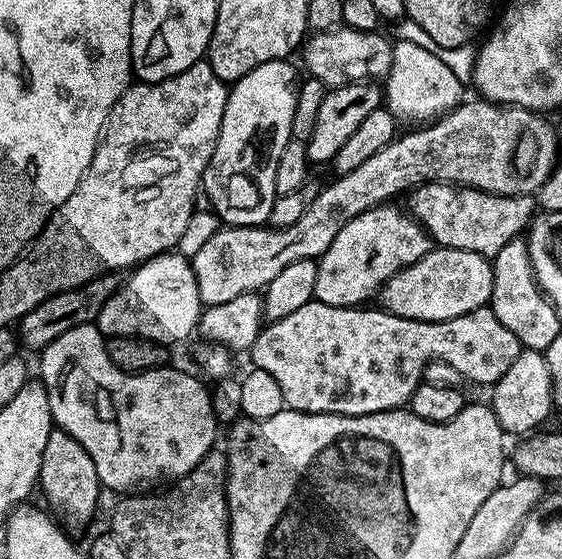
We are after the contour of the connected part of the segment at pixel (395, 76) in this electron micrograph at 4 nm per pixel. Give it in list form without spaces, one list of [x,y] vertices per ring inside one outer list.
[[[396,40],[391,54],[393,63],[386,75],[383,93],[386,108],[396,118],[413,119],[415,123],[423,123],[450,112],[462,102],[464,96],[462,93],[465,89],[463,82],[457,79],[441,59],[437,58],[435,52],[427,51],[408,40]]]

